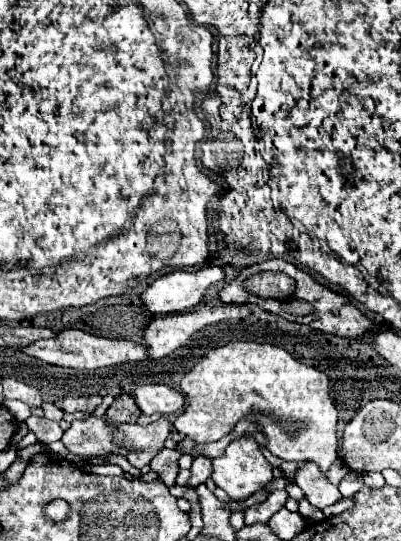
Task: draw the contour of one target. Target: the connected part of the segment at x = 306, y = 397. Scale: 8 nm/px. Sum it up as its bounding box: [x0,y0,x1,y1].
[173,342,337,472]

